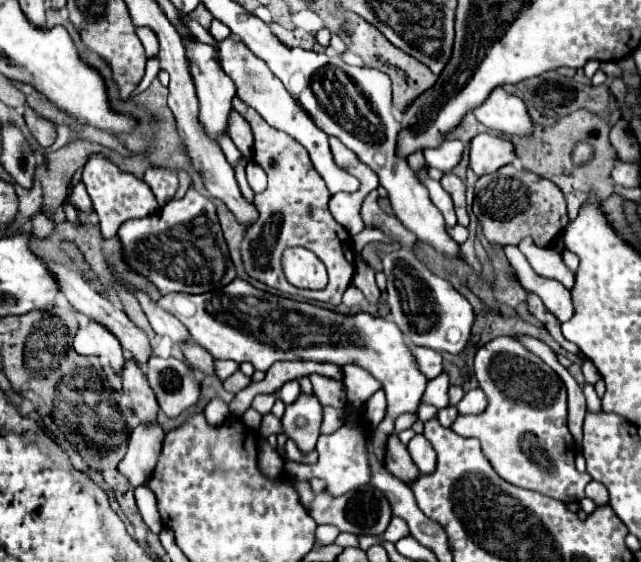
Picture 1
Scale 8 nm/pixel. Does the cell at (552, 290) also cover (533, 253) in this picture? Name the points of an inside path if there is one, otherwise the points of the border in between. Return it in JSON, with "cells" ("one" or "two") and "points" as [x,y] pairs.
{"cells":"two","points":[[518,246],[518,249],[528,260],[530,267],[538,275],[559,281],[566,289],[570,290]]}

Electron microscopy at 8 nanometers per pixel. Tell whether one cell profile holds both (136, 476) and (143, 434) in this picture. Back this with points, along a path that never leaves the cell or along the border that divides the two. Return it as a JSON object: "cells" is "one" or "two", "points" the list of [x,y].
{"cells":"one","points":[[142,455]]}

